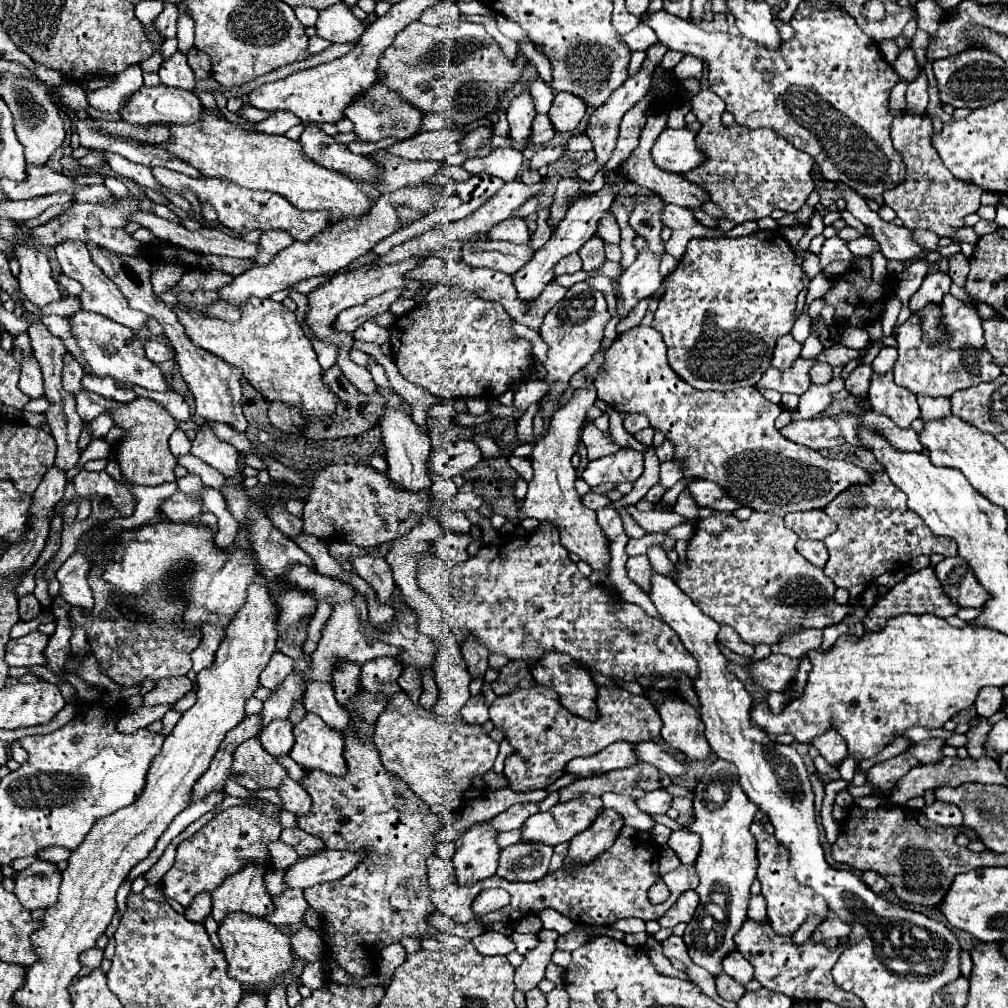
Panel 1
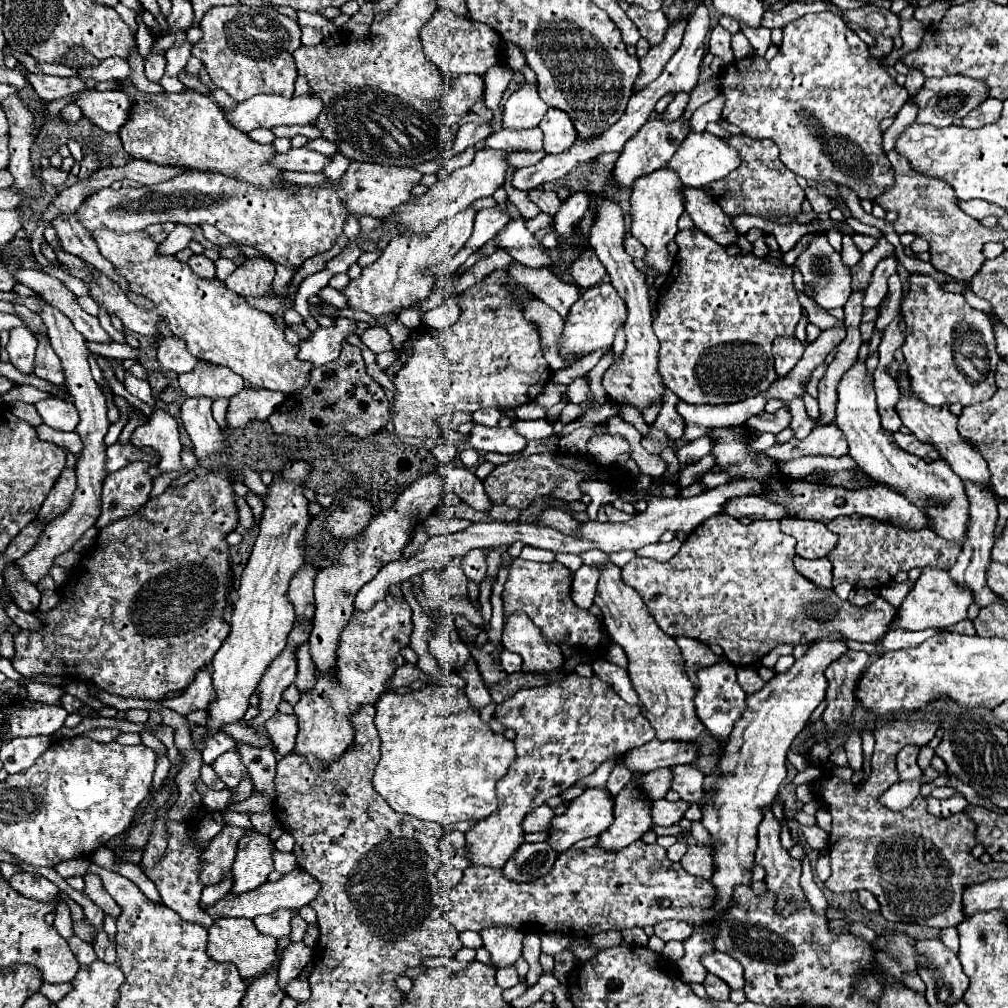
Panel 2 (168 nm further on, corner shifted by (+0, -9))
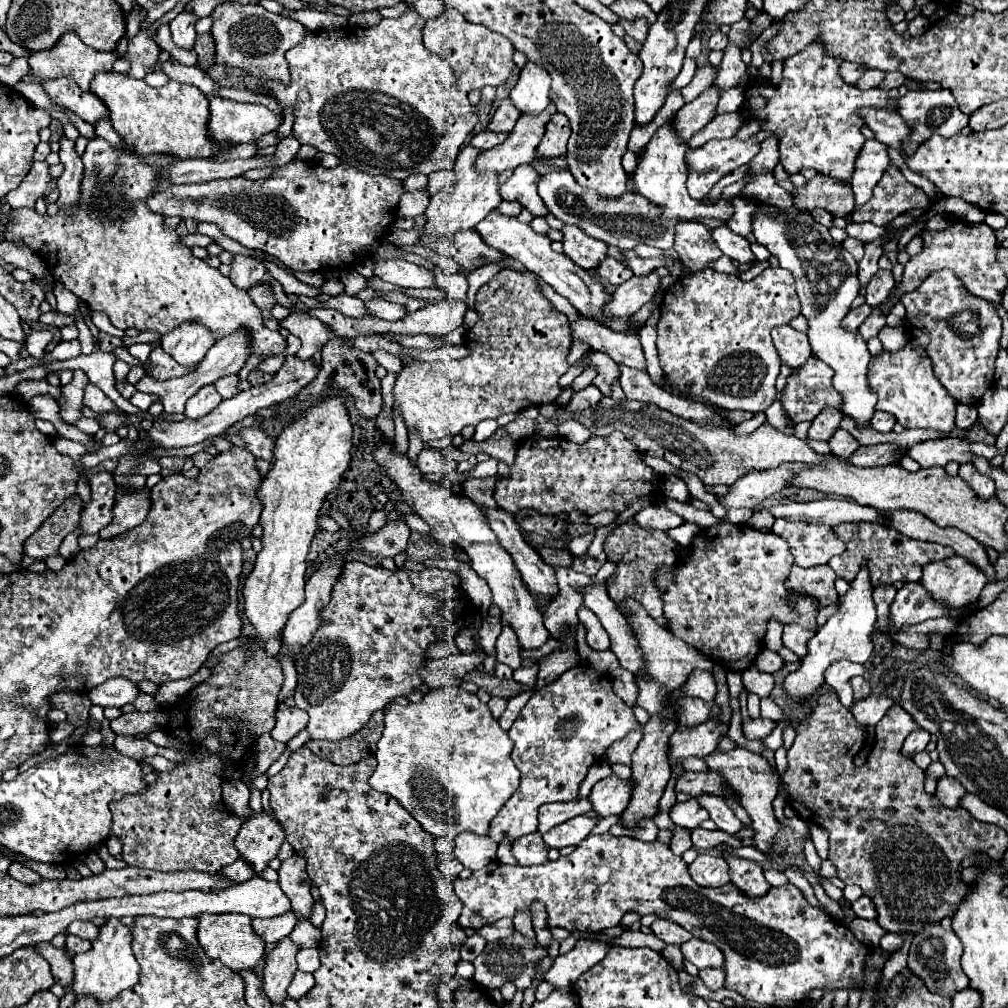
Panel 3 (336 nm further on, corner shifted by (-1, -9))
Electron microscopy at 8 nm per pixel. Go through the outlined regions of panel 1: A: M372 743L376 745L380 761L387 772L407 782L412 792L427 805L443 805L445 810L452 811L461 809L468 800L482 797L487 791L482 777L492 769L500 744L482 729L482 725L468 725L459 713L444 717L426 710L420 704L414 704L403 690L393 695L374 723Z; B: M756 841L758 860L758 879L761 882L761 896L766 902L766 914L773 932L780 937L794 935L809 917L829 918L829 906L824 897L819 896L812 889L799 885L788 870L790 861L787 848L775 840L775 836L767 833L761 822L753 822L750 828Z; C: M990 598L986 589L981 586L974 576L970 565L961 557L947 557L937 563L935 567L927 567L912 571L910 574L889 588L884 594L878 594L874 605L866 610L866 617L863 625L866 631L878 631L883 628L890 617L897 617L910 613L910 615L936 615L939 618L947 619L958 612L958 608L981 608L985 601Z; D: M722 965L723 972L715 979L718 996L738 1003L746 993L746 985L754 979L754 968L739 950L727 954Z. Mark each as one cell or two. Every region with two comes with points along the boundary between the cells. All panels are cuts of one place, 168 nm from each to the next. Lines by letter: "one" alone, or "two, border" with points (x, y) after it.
A: one
B: one
C: two, border (934, 567), (934, 575), (940, 582), (942, 590), (958, 607)
D: two, border (723, 972), (734, 978), (745, 987)

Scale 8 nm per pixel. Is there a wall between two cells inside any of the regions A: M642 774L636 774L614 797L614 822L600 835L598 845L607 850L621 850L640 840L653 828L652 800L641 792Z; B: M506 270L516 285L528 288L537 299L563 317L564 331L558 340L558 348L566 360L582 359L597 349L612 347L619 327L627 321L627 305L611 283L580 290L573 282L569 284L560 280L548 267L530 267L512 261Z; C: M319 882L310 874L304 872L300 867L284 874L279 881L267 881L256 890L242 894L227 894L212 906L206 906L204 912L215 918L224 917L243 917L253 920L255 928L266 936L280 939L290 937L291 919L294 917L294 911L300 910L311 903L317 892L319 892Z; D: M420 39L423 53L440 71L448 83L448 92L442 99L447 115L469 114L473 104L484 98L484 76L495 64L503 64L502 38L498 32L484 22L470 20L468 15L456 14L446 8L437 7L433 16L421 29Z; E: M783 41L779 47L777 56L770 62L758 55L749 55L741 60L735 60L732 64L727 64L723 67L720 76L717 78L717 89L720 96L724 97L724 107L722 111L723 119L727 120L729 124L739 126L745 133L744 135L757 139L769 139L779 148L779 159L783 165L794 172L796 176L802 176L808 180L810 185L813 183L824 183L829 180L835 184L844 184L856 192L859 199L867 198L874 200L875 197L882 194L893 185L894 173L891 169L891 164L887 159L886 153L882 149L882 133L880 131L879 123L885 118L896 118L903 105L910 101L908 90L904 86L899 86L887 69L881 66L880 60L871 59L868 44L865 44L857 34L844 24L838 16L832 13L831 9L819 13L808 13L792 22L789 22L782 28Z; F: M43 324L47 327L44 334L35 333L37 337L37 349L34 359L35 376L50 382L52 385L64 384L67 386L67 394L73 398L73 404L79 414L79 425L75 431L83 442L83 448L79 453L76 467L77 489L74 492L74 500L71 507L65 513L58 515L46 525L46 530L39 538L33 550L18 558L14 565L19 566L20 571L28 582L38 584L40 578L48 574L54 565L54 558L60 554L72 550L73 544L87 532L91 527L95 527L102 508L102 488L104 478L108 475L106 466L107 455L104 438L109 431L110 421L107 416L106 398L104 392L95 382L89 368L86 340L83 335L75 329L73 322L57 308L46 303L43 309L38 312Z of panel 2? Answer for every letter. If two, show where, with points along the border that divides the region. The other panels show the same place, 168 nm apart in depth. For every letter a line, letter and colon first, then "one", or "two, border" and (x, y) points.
A: one
B: two, border (581, 290), (579, 296), (567, 312), (565, 321)
C: two, border (293, 911), (281, 907), (271, 913), (256, 915), (252, 919)
D: two, border (482, 79), (474, 73), (467, 73), (456, 77), (448, 83)
E: one
F: two, border (45, 332), (51, 348), (62, 366), (65, 384)

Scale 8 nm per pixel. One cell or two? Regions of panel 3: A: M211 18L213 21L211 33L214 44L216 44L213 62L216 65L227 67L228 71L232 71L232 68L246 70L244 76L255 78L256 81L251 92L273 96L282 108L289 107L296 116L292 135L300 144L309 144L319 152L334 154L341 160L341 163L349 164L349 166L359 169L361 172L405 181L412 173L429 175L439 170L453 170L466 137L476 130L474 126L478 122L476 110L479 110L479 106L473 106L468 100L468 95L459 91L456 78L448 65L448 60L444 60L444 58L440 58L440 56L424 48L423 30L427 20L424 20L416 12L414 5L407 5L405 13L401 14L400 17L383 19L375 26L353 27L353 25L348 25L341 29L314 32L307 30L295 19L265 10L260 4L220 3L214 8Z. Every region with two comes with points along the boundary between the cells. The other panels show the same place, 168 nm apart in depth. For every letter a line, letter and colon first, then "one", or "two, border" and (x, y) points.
A: two, border (309, 31), (284, 55), (289, 82), (284, 85), (269, 80), (264, 85), (272, 95)

